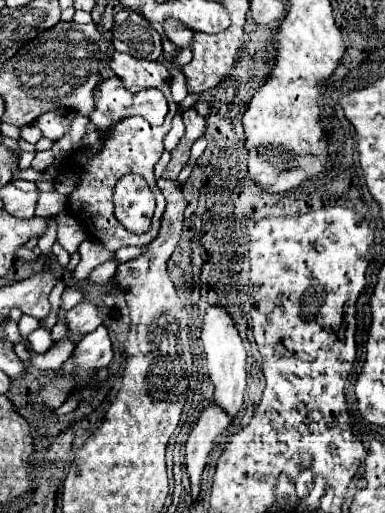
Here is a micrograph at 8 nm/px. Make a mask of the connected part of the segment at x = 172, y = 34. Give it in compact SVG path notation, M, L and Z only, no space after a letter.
M166 19L163 28L168 38L181 48L190 48L193 38L193 31L183 27L179 21L175 19Z

